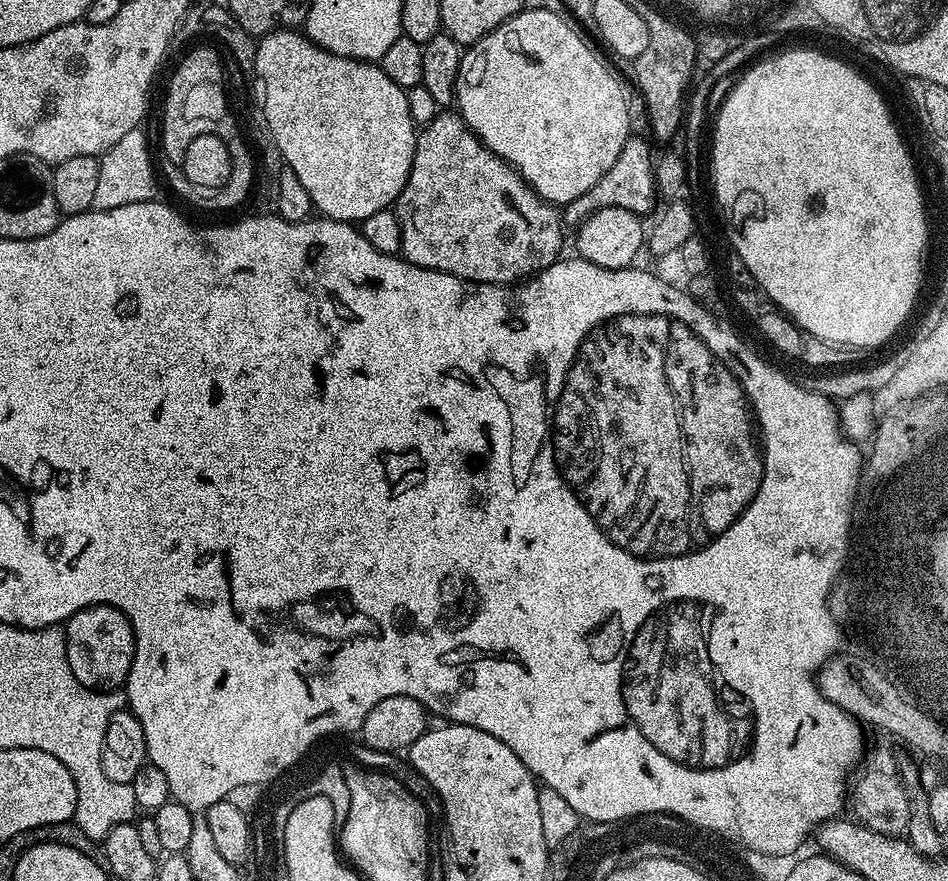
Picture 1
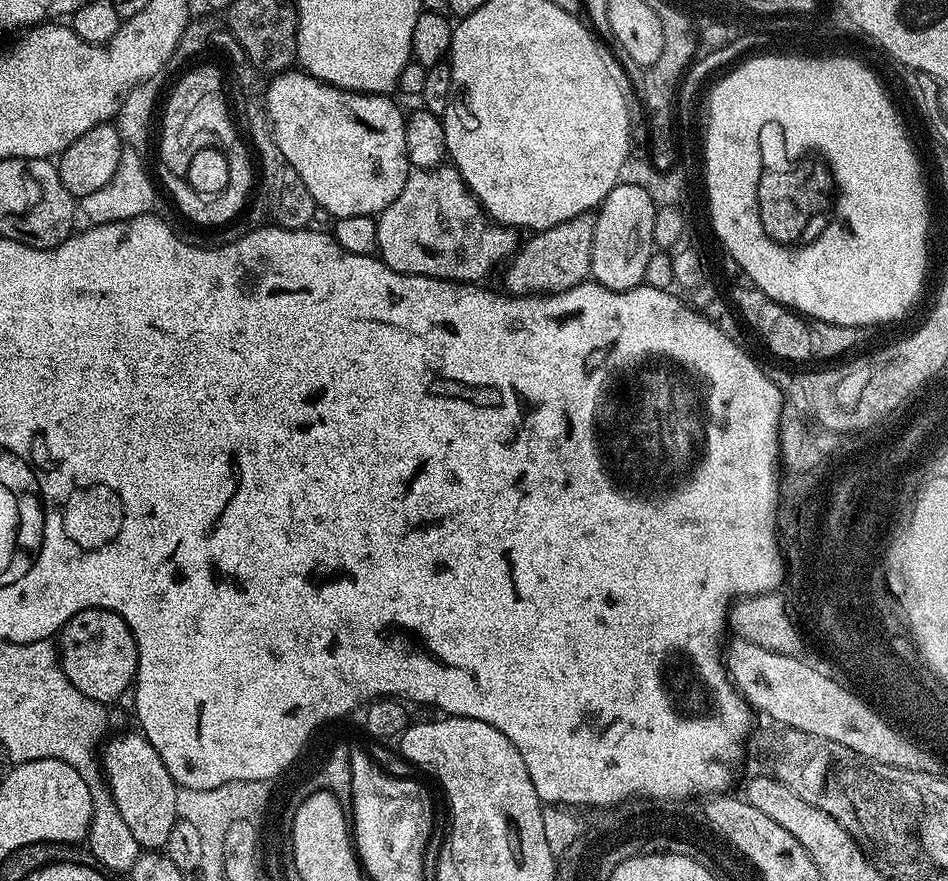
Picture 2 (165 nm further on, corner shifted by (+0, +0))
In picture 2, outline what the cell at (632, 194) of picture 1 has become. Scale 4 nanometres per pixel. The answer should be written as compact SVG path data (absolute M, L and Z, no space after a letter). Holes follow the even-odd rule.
M583 212L558 226L529 235L517 248L515 256L507 261L504 284L512 296L538 296L549 292L565 292L574 286L585 283L591 273L590 254L592 253L592 212Z

